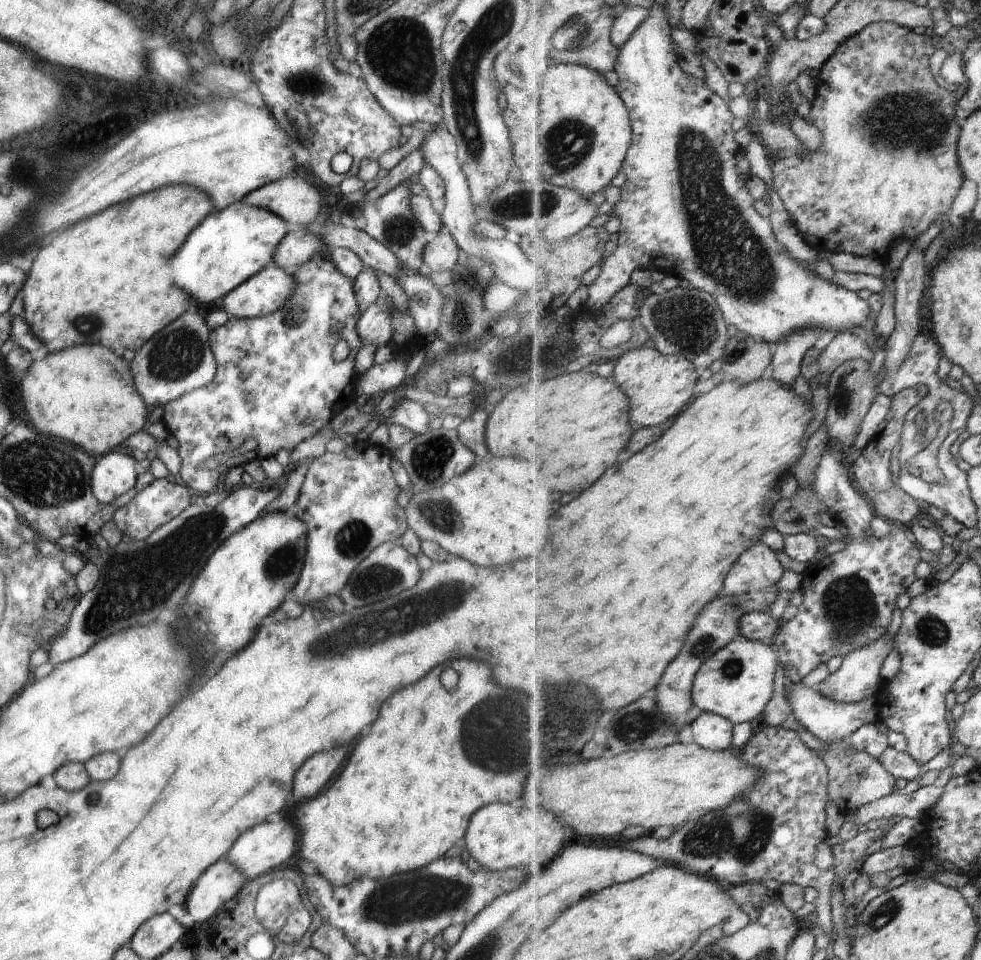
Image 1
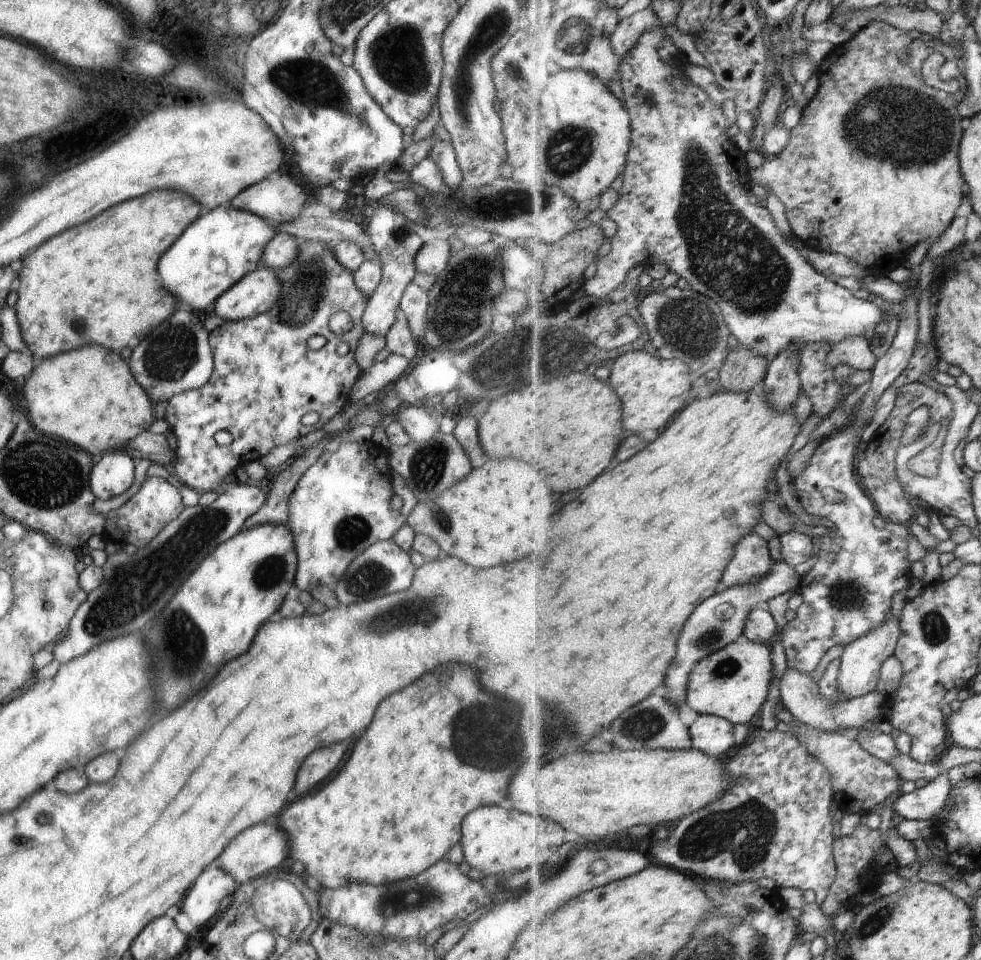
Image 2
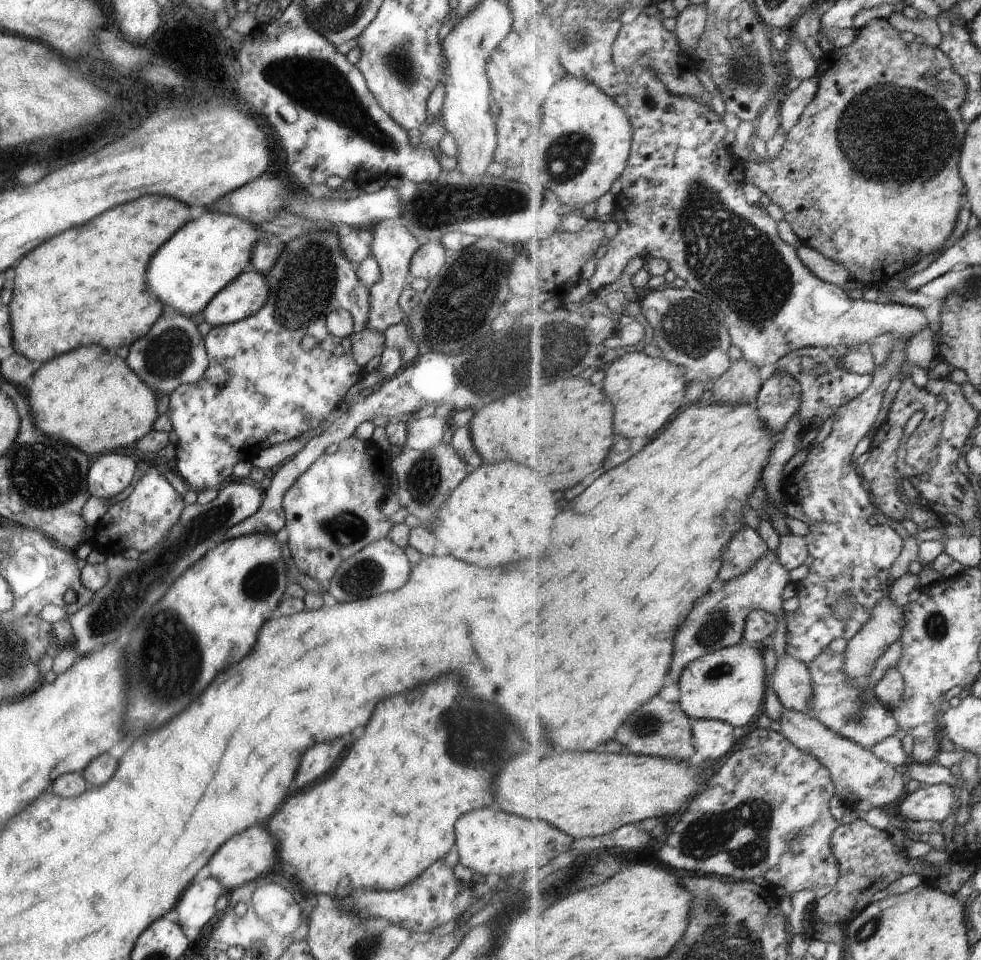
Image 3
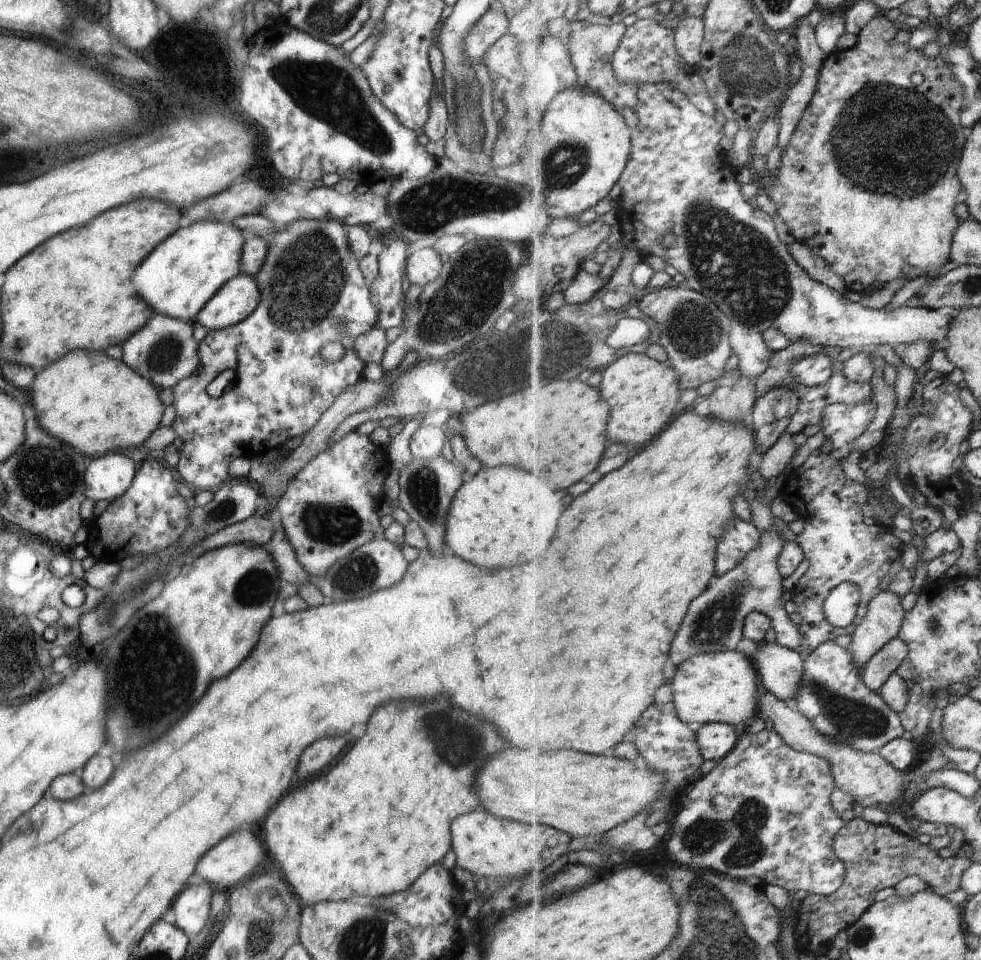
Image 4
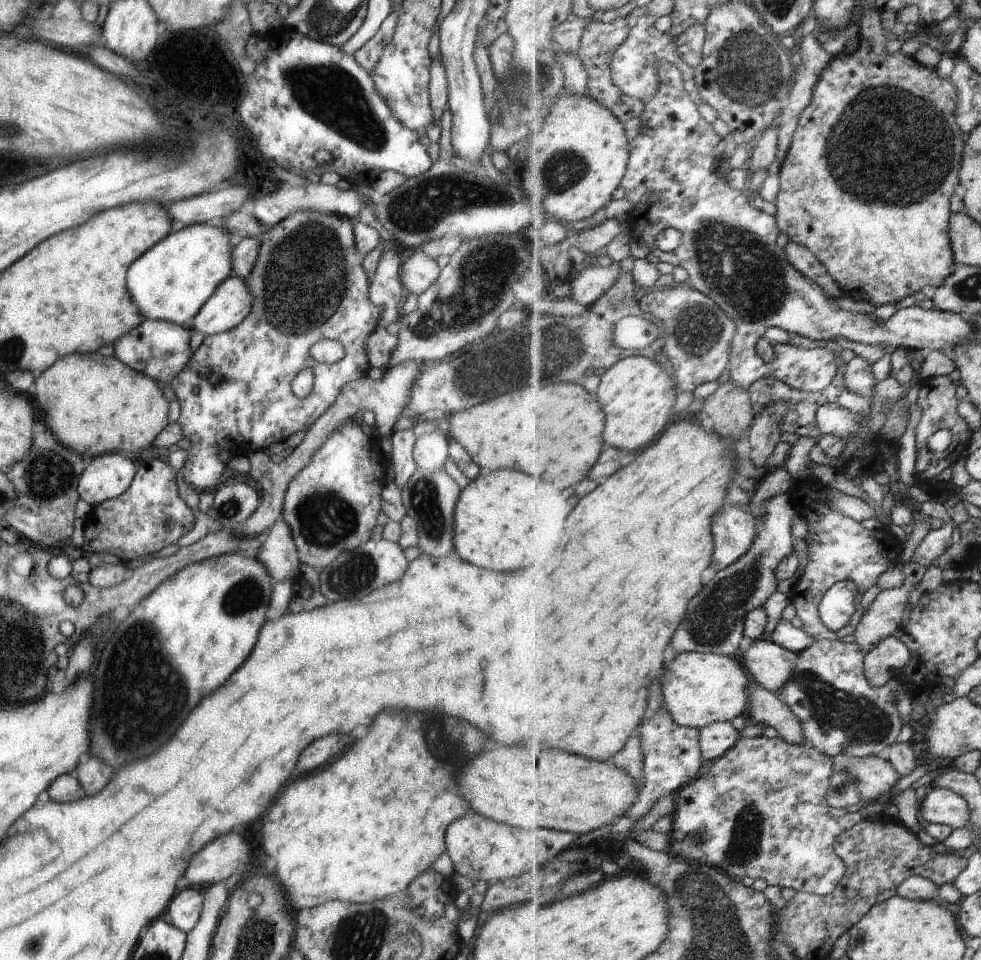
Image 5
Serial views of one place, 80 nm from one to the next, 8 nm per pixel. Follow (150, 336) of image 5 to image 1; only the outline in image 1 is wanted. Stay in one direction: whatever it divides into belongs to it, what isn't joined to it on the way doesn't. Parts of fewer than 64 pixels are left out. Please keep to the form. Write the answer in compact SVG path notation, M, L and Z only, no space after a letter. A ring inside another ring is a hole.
M189 307L133 352L129 366L134 389L148 408L163 406L184 392L211 382L216 362L208 343L209 331L203 316L197 314L195 307Z

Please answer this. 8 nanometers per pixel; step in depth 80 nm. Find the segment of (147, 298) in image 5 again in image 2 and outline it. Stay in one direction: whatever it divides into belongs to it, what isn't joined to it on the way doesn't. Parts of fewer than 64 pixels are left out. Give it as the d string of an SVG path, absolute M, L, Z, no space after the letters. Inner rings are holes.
M227 203L212 208L208 214L198 216L178 237L169 245L158 258L156 271L162 278L162 288L176 298L176 302L189 305L191 310L205 310L209 304L233 283L243 278L249 271L255 270L260 262L263 247L275 236L278 223L266 221L261 216L246 210L230 207Z

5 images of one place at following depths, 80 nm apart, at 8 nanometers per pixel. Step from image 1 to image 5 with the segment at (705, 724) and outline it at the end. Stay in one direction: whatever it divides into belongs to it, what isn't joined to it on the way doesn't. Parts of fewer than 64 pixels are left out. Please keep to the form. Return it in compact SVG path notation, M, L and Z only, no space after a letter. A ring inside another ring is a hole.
M713 722L700 729L700 746L707 763L724 756L740 740L740 733L731 722Z

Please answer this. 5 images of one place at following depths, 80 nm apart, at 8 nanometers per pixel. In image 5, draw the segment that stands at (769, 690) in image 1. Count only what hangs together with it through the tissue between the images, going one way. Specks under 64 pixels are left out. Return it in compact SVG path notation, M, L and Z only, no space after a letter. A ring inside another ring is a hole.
M685 652L661 671L663 705L673 722L693 729L706 728L713 722L731 722L737 716L748 716L749 680L742 662L714 653Z

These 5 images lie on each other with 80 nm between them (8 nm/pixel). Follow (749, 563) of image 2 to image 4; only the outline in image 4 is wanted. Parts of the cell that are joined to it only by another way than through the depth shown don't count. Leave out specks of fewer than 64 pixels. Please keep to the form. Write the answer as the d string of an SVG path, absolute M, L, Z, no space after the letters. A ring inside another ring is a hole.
M735 516L725 526L725 534L717 544L717 576L723 576L742 564L760 546L760 539L761 533L752 520L741 520Z

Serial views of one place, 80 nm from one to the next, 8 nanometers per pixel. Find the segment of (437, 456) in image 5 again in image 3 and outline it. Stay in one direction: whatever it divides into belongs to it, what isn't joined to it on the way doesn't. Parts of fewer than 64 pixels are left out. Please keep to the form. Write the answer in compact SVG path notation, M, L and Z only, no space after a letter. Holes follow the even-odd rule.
M430 415L427 417L411 417L404 419L406 424L405 447L409 449L427 450L441 441L441 435L447 426L447 420Z

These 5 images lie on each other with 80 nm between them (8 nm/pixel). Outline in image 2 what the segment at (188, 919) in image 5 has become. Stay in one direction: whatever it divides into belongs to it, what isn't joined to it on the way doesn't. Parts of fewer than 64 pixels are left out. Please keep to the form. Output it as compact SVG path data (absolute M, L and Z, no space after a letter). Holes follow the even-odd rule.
M209 868L195 878L181 902L181 910L195 926L201 926L219 909L221 898L231 895L236 887L233 877L219 868Z

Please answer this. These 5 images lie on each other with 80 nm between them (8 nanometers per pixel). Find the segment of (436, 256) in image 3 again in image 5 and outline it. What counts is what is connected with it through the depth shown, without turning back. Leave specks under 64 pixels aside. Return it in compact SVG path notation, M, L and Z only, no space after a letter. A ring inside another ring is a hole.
M419 248L407 252L400 266L400 281L404 293L420 295L435 282L439 271L435 259L427 256Z

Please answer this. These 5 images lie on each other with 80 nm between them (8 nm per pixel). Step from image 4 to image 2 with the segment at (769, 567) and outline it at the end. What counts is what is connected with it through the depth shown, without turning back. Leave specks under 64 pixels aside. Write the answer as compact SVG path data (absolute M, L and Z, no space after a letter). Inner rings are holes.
M776 562L772 573L764 579L760 579L757 583L720 590L717 594L705 600L693 612L693 618L689 618L685 630L683 630L677 641L678 653L675 660L669 665L664 682L670 696L666 699L675 704L677 708L683 705L686 702L689 675L697 666L697 663L710 654L725 648L728 644L734 643L736 640L742 640L749 613L752 612L753 608L765 607L767 600L777 598L777 596L789 592L789 590L797 592L800 580L801 577L789 563Z

